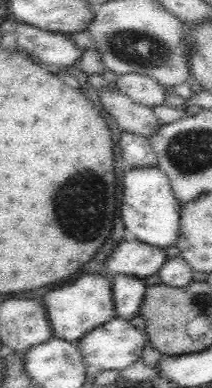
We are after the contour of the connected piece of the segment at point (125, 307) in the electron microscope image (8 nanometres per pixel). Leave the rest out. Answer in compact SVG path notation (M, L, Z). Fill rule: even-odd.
M118 274L111 277L111 298L113 299L116 318L133 319L138 316L143 303L146 285L143 279Z

